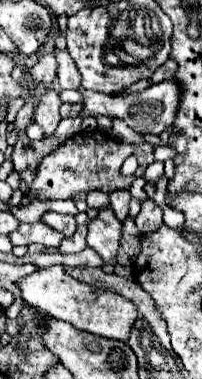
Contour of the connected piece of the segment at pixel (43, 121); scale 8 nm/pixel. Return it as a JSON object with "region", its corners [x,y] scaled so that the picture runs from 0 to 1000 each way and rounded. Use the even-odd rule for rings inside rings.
{"region":[[[272,235],[233,240],[233,245],[183,266],[183,282],[173,282],[173,325],[183,325],[193,335],[213,335],[223,361],[262,356],[272,335],[282,335],[292,319],[302,319],[292,282],[302,282],[302,261],[292,261],[292,245],[282,245]]]}

